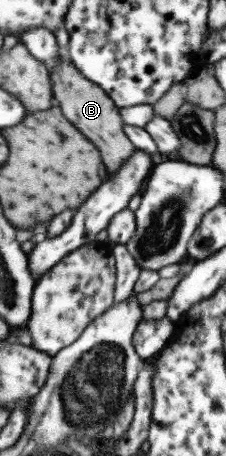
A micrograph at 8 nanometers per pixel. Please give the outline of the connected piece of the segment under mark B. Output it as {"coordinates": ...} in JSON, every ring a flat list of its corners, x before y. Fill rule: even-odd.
{"coordinates":[[63,51,53,64,51,79,55,97,63,113,94,144,98,145,107,164,107,171,113,175,124,163,127,163,128,159,131,159,135,150,138,149,125,132,125,122,119,106,99,84,88,80,88,77,80,72,66,51]]}

